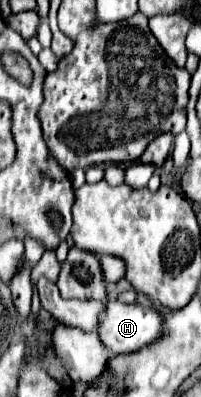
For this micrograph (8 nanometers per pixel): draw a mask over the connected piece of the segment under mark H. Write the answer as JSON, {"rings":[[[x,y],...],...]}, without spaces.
{"rings":[[[109,300],[105,302],[105,310],[95,332],[107,352],[129,354],[159,338],[159,330],[161,318],[155,314],[155,310],[139,304],[121,304]]]}

